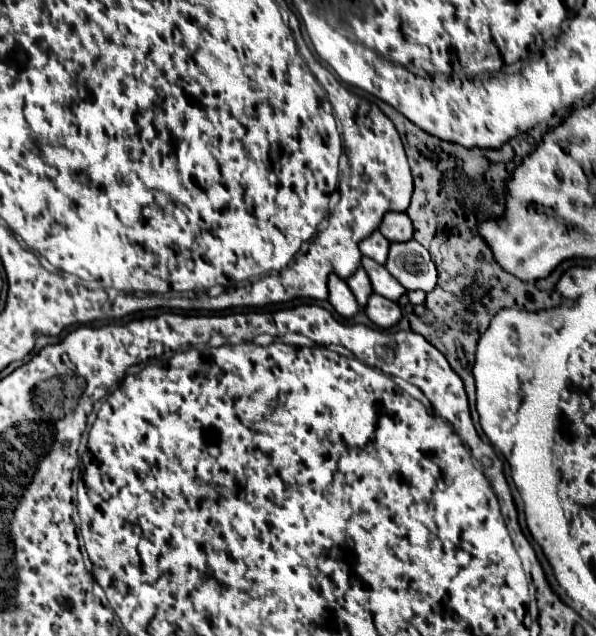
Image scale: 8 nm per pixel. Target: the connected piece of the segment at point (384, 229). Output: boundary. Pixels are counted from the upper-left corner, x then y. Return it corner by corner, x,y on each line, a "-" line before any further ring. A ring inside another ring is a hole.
387,213
381,221
379,231
393,243
393,241
409,241
413,239
413,225
407,213

